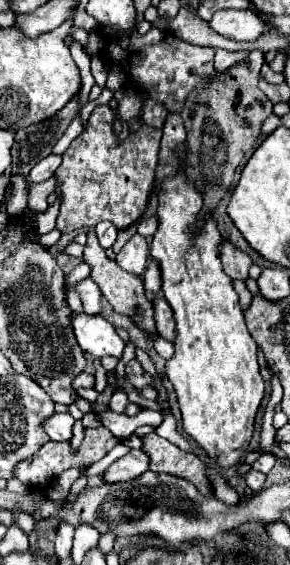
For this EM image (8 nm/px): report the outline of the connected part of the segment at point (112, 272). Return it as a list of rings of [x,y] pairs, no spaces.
[[[94,230],[88,232],[88,242],[84,244],[82,260],[90,266],[90,278],[100,286],[102,296],[110,302],[110,306],[120,314],[126,314],[126,316],[132,314],[134,320],[138,320],[138,324],[142,324],[142,328],[150,328],[150,332],[154,332],[154,318],[152,318],[152,312],[150,312],[150,302],[144,294],[142,278],[140,276],[130,276],[128,272],[118,268],[118,264],[114,264],[114,260],[110,260],[104,254],[102,246],[98,244],[98,238],[96,238]]]

